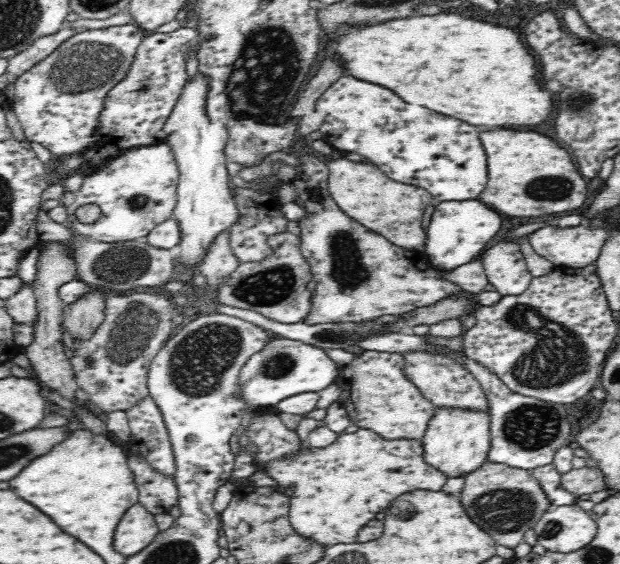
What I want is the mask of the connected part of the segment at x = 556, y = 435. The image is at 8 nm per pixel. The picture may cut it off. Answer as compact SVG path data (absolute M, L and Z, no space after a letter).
M464 354L458 356L458 361L466 363L468 370L472 371L472 375L480 381L487 396L491 436L487 462L507 464L512 468L531 471L546 464L553 464L554 456L560 446L573 443L570 434L572 424L568 420L568 410L564 404L512 392L495 374L488 372Z

